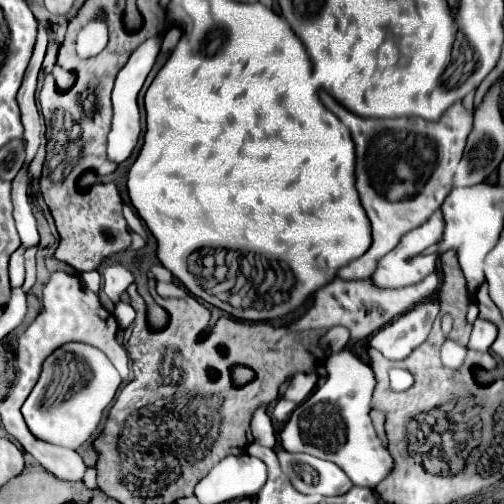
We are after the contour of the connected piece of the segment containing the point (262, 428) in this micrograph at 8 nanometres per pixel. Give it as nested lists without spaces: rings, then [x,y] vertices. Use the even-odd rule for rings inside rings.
[[[258,408],[252,416],[252,434],[254,434],[254,440],[260,442],[262,446],[268,446],[272,448],[276,438],[274,438],[274,428],[272,428],[272,422],[266,414],[264,408]]]

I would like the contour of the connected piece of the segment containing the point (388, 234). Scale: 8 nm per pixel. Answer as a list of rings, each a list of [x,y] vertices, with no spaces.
[[[320,92],[320,100],[350,128],[356,144],[356,188],[372,222],[374,242],[364,256],[340,268],[338,276],[344,280],[364,280],[374,274],[378,260],[386,256],[406,232],[424,224],[442,206],[452,190],[452,178],[464,154],[468,132],[472,130],[472,110],[466,110],[460,100],[436,122],[422,118],[362,118],[348,112],[326,92]]]

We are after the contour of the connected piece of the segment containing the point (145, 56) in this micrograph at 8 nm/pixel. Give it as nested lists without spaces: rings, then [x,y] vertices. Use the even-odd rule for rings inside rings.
[[[148,38],[144,44],[140,44],[132,56],[128,58],[126,66],[118,72],[116,82],[114,82],[114,90],[112,90],[112,108],[114,108],[114,118],[112,118],[112,130],[108,134],[108,160],[114,164],[122,164],[124,160],[130,158],[130,154],[134,152],[138,138],[140,138],[140,110],[138,110],[138,92],[146,80],[146,76],[150,74],[156,56],[160,52],[160,38]]]

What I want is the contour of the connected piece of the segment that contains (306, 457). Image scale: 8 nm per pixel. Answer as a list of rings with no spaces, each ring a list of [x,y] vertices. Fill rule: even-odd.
[[[286,450],[278,452],[278,460],[282,472],[302,494],[342,496],[354,486],[344,470],[328,460],[320,460],[310,454],[290,454]]]

